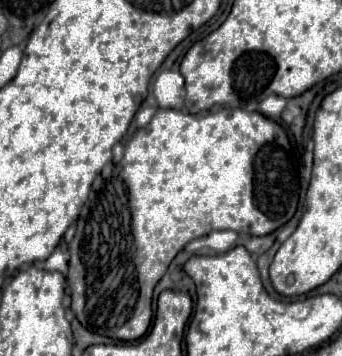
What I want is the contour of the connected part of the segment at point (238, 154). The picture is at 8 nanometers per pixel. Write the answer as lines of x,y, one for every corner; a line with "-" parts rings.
159,108
155,112
155,116
151,118
151,122
137,130
137,134
127,142
125,146
125,156
121,160
121,170
119,176
125,184
125,188
93,188
89,200
85,202
85,206
81,208
81,216
77,220
77,234
69,244
69,288
71,288
71,310
75,312
77,320
91,332
115,338
115,340
137,340
144,337
152,323
153,308
151,308
151,296
153,296
153,288
155,284
161,280
161,276
167,272
169,264
173,262
173,258
185,248
187,242
191,242
193,238
205,236
213,230
235,230
235,232
245,232
245,234
253,234
253,236
263,236
263,234
271,234
273,230
277,230
279,226
283,226
285,222
291,220
291,216
297,210
297,170
289,158
289,136
287,132
273,120
269,120
267,116
263,116
261,112
247,112
243,108
221,108
213,114
189,114
183,110
165,110

